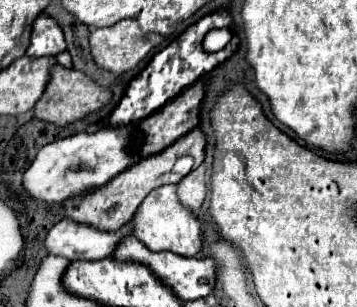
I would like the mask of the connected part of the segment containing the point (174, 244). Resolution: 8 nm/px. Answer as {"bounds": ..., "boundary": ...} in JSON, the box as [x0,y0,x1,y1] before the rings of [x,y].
{"bounds":[129,185,201,257],"boundary":[[[163,185],[149,193],[129,221],[131,233],[151,251],[173,251],[183,257],[195,257],[201,251],[201,223],[177,199],[177,185]]]}

